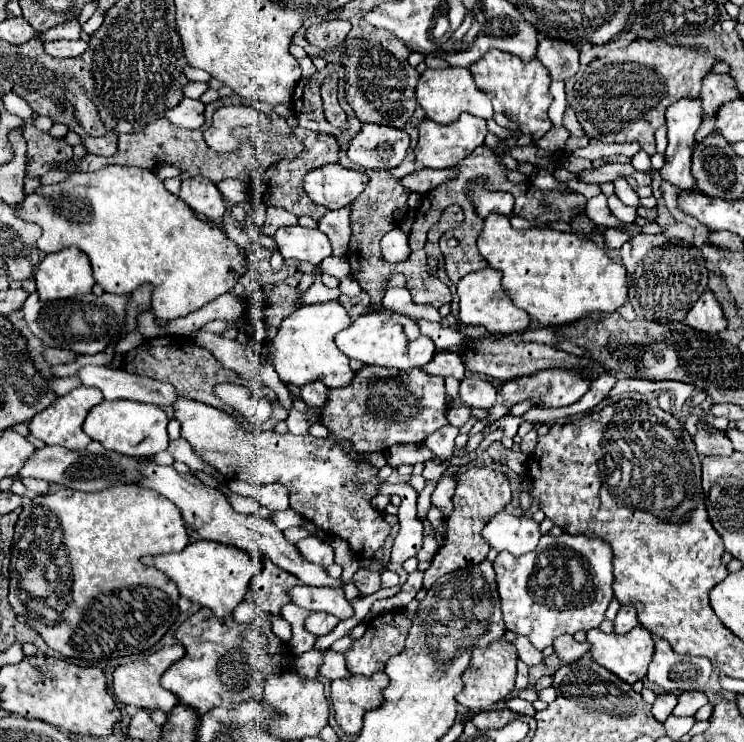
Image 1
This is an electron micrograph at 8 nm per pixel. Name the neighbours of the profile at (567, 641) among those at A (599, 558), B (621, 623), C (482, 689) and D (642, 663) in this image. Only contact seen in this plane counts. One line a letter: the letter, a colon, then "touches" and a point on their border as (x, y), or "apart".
A: touches (560, 635)
B: apart
C: apart
D: touches (591, 645)

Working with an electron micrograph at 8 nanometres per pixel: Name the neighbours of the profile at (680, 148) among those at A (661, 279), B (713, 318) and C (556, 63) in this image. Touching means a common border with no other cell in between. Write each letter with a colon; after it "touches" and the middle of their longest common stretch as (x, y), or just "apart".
A: apart
B: apart
C: apart

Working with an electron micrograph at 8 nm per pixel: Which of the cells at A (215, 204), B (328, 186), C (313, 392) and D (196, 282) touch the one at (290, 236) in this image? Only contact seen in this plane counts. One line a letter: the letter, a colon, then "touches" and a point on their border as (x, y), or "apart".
A: apart
B: apart
C: apart
D: apart

